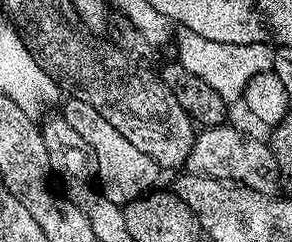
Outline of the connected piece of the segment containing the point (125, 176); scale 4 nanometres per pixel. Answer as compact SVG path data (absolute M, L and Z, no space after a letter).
M74 96L68 99L61 110L61 117L89 143L89 148L93 148L99 165L99 182L103 194L113 200L113 204L124 207L128 202L148 193L158 183L155 181L161 175L158 164L134 144L129 144L129 140L125 140L125 136L121 136L121 132L117 132L117 128L113 128L113 124L109 124L109 120L105 120L97 108L93 108L93 104L85 104L85 100Z

